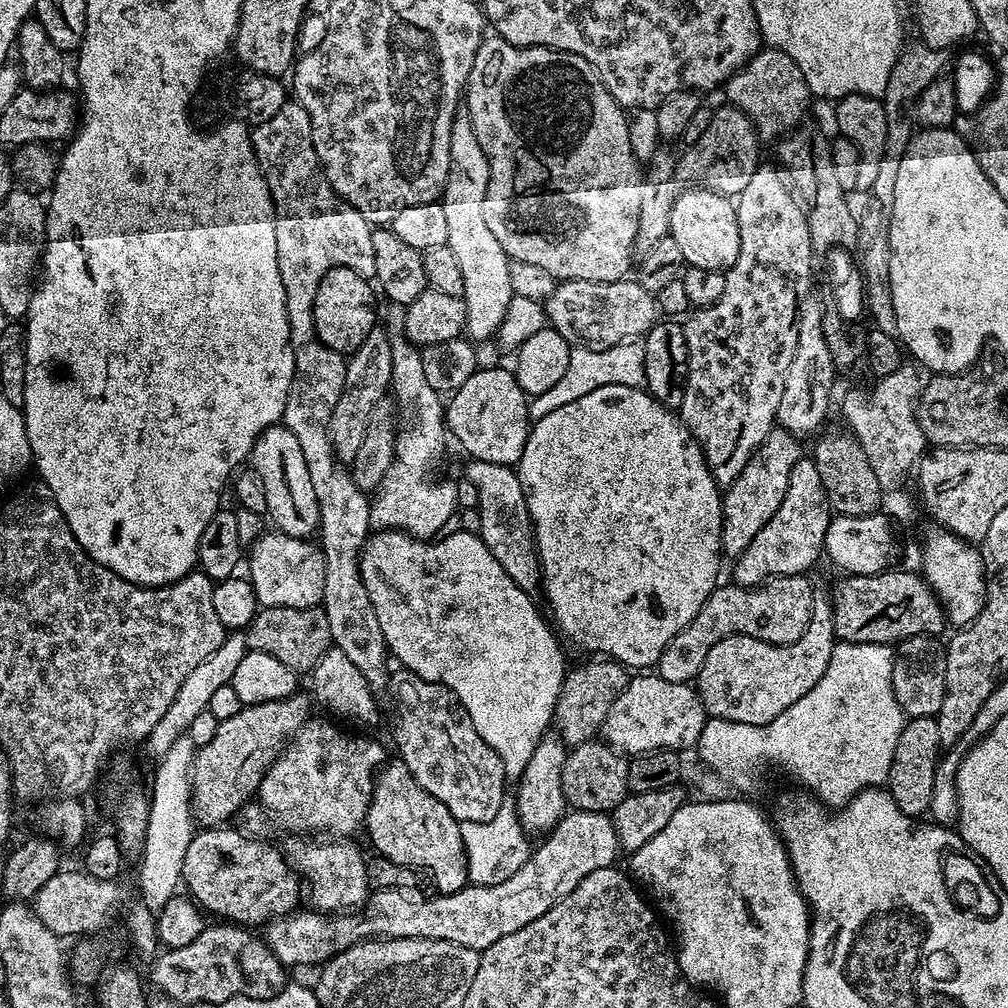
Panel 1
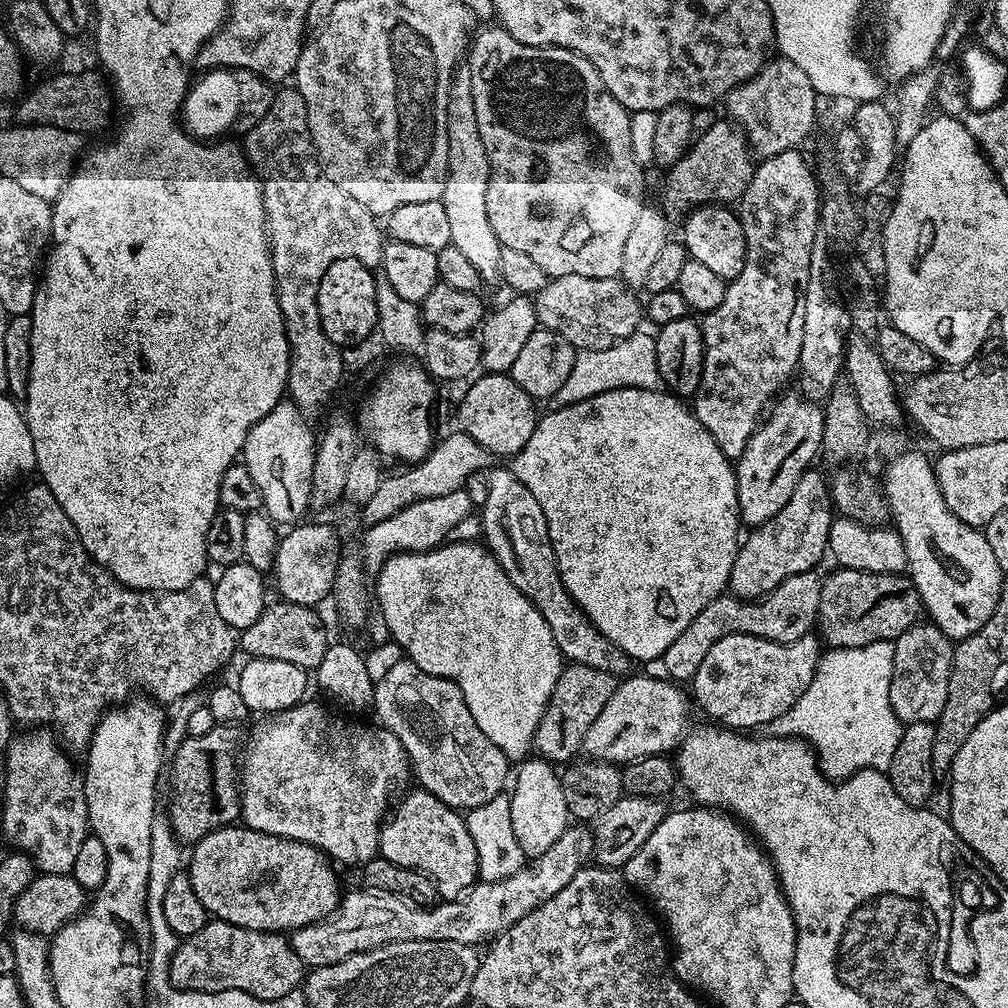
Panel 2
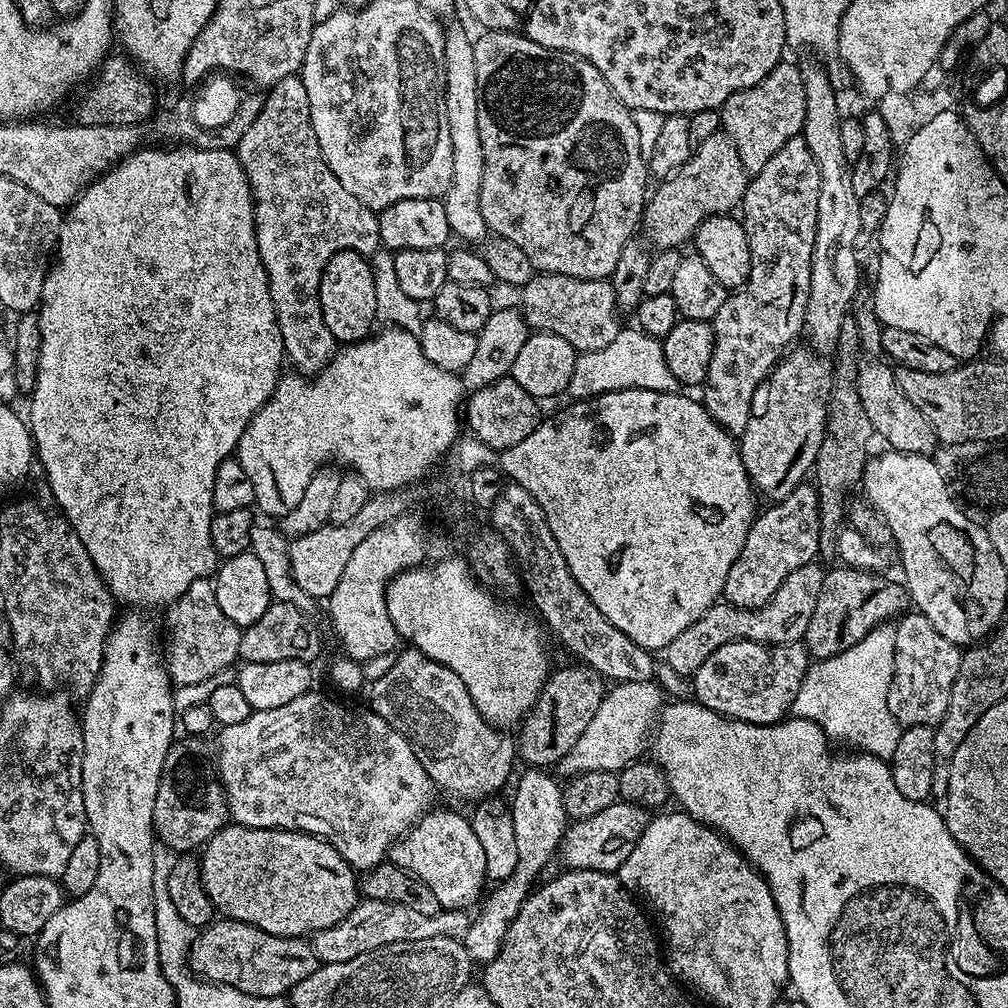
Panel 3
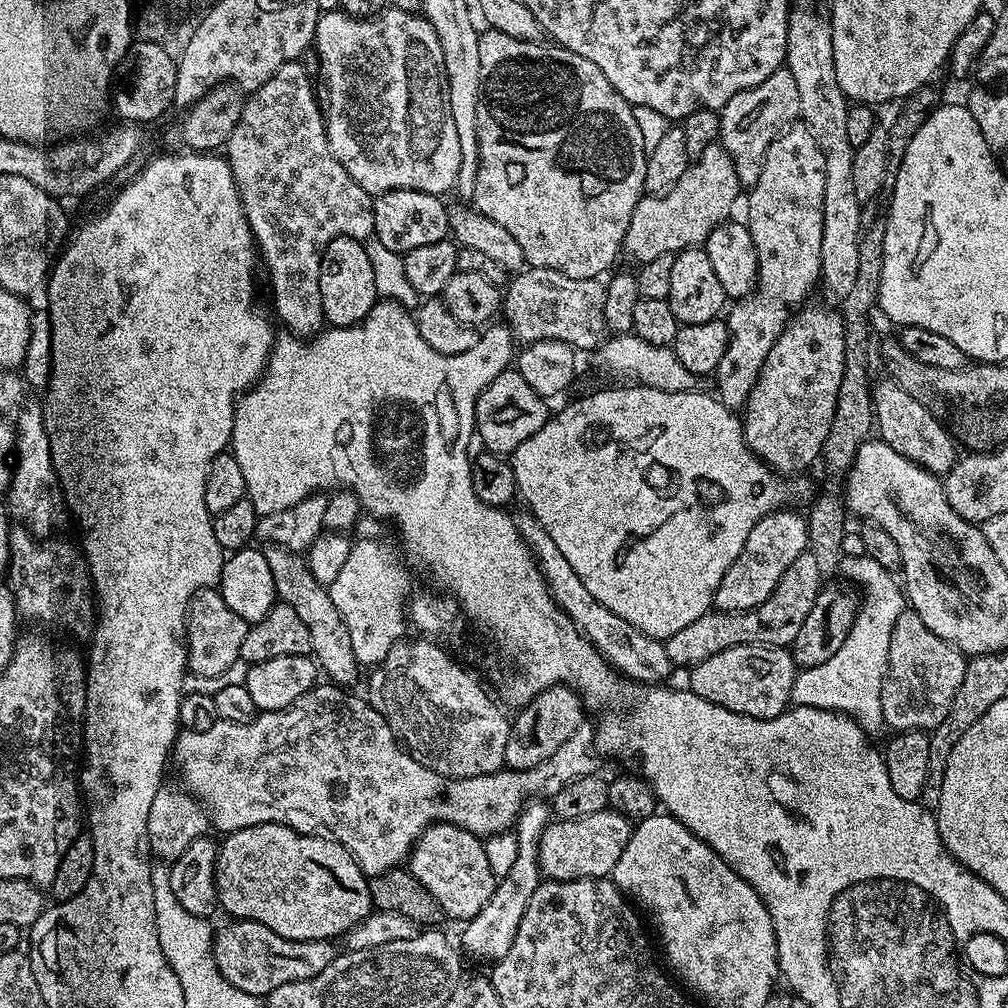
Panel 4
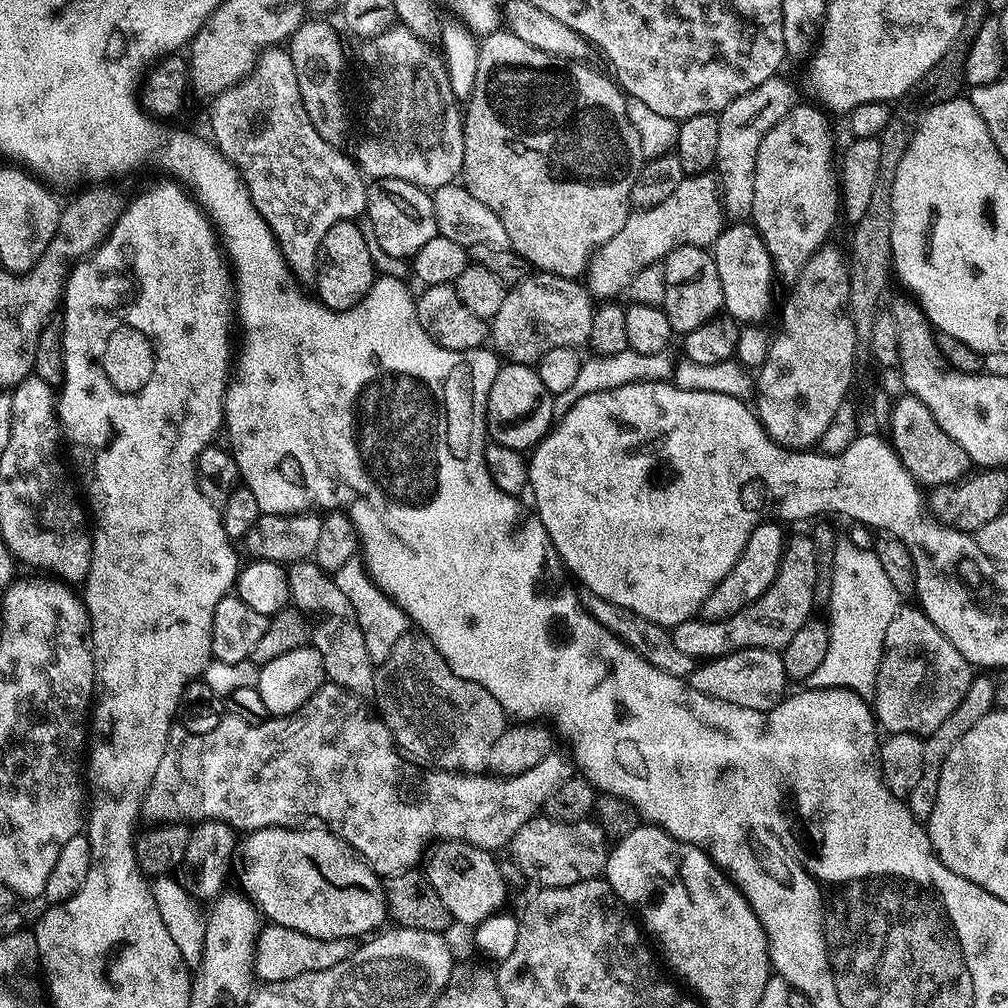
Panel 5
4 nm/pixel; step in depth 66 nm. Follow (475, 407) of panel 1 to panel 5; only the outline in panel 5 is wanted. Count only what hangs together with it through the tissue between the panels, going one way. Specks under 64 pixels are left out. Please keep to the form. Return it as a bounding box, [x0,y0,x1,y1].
[484,363,554,452]

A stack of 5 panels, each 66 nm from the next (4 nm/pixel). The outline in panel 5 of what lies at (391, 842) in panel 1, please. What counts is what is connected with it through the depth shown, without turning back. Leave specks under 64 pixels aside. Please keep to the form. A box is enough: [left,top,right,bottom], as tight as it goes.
[422,840,505,925]

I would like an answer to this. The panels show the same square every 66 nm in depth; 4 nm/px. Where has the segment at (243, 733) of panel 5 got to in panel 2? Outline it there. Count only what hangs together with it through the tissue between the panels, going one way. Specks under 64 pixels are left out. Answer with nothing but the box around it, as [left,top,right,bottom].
[238,674,690,866]

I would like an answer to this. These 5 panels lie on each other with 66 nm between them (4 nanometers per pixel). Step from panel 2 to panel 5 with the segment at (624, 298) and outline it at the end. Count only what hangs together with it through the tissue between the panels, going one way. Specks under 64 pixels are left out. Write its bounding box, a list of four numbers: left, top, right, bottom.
[490,271,594,365]

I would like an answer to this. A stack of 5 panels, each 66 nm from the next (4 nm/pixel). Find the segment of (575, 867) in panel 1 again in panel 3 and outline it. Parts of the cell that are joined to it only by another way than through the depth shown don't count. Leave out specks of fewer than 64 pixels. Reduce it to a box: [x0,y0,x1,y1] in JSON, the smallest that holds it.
[310,898,469,964]

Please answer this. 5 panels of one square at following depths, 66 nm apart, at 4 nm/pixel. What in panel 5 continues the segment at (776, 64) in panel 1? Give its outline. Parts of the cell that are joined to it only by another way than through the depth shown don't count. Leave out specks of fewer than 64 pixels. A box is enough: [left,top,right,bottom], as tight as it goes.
[715,74,798,217]

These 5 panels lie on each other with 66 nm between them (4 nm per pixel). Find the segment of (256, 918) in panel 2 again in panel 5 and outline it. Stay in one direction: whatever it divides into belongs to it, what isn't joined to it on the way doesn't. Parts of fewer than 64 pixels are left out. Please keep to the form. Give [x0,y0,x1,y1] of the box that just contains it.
[234,826,387,940]

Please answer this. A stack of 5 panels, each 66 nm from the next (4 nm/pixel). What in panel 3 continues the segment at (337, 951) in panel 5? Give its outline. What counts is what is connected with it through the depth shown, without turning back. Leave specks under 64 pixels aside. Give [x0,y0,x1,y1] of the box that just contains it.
[188,918,318,997]

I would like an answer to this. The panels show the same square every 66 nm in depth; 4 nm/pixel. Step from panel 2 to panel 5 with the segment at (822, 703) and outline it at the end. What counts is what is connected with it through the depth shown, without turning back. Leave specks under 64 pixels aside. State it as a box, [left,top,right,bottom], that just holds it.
[806,539,902,698]

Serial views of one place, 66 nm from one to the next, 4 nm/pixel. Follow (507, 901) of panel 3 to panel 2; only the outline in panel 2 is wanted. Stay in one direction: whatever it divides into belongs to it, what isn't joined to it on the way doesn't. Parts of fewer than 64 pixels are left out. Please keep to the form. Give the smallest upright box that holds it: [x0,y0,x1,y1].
[510,758,570,858]

